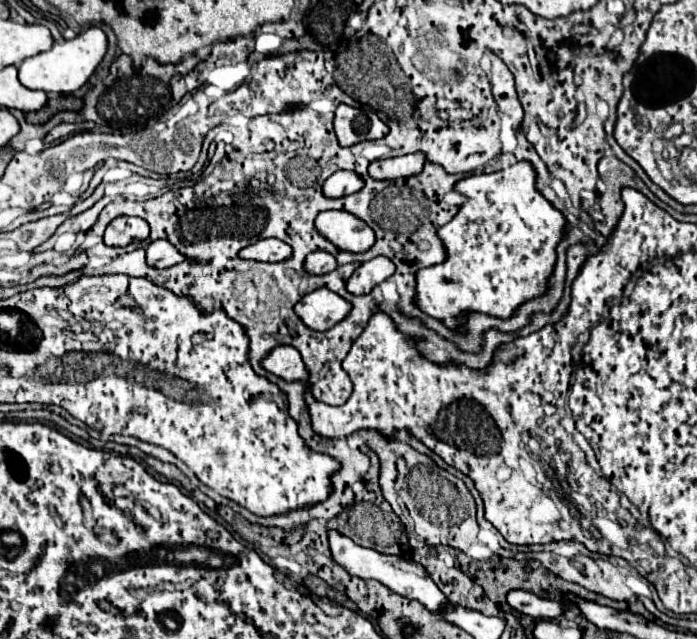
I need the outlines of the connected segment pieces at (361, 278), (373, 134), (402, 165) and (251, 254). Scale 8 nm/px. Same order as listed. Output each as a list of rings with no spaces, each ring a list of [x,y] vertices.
[[[376,256],[372,260],[364,262],[360,268],[356,268],[356,272],[348,280],[346,288],[352,294],[368,294],[368,292],[372,292],[374,286],[378,286],[380,282],[390,278],[394,272],[396,272],[396,266],[390,258]]]
[[[340,104],[336,108],[334,130],[342,146],[352,146],[362,140],[378,140],[386,136],[390,128],[372,110],[362,110],[362,108],[354,108],[348,104]]]
[[[414,152],[414,154],[404,154],[396,158],[386,158],[386,160],[376,160],[370,164],[368,172],[376,180],[394,180],[394,178],[404,178],[404,176],[414,176],[422,172],[426,162],[424,152]]]
[[[266,238],[266,240],[258,240],[252,246],[246,246],[240,252],[240,258],[260,260],[260,262],[282,262],[290,258],[290,252],[292,248],[286,242],[278,238]]]

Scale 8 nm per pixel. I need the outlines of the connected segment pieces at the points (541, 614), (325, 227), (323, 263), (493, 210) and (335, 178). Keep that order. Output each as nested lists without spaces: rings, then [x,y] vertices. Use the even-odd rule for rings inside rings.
[[[512,590],[508,594],[508,604],[532,618],[558,618],[560,614],[564,614],[564,604],[558,600],[550,600],[550,598],[542,598],[536,596],[534,592],[528,590]]]
[[[346,210],[320,212],[316,218],[316,228],[340,250],[348,252],[366,252],[376,242],[374,230],[364,220],[358,220],[358,216]]]
[[[318,250],[318,252],[312,252],[308,258],[306,258],[306,270],[310,274],[326,274],[326,272],[332,272],[336,270],[338,262],[336,258],[326,252],[326,250]]]
[[[518,162],[506,170],[492,174],[474,174],[456,184],[468,200],[460,212],[438,230],[440,240],[446,246],[448,258],[438,266],[424,268],[416,274],[416,304],[430,316],[440,318],[446,326],[456,328],[466,320],[466,312],[478,310],[484,314],[508,318],[514,310],[534,296],[544,294],[546,280],[556,262],[556,246],[562,240],[566,220],[534,186],[536,172],[530,162]]]
[[[338,170],[324,182],[324,196],[342,198],[358,192],[364,186],[364,180],[350,170]]]

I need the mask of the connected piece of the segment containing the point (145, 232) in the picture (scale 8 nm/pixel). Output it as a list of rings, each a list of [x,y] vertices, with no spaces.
[[[118,216],[114,218],[104,234],[106,246],[128,246],[132,242],[142,242],[150,236],[150,226],[138,216]]]

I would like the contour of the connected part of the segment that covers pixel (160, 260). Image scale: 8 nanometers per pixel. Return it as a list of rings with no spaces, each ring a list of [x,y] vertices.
[[[154,240],[146,248],[146,260],[154,268],[168,268],[168,266],[180,264],[184,258],[186,256],[182,252],[178,252],[178,248],[172,246],[172,242],[168,242],[168,240]]]

